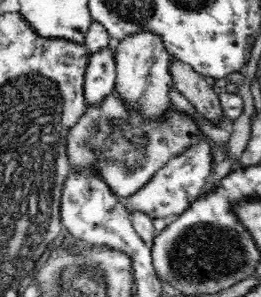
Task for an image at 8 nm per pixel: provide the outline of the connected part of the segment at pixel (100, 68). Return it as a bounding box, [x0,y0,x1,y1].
[83,48,115,109]

